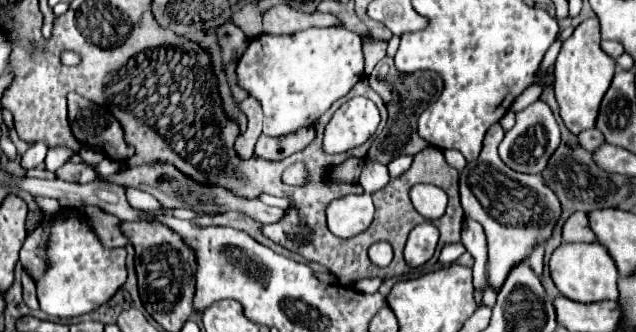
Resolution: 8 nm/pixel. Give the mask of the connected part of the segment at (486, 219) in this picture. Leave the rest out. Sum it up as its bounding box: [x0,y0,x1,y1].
[459,124,561,292]

